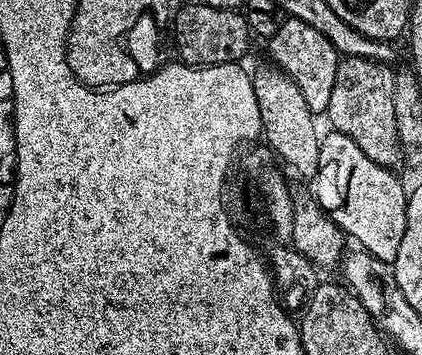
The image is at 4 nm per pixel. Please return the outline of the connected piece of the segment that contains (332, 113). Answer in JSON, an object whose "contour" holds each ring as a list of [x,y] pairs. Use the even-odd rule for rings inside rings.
{"contour":[[[343,57],[337,67],[337,80],[333,83],[333,96],[325,114],[331,120],[330,128],[336,133],[349,135],[373,163],[389,170],[403,161],[401,143],[397,139],[397,118],[393,115],[393,69],[382,61],[360,57]]]}

